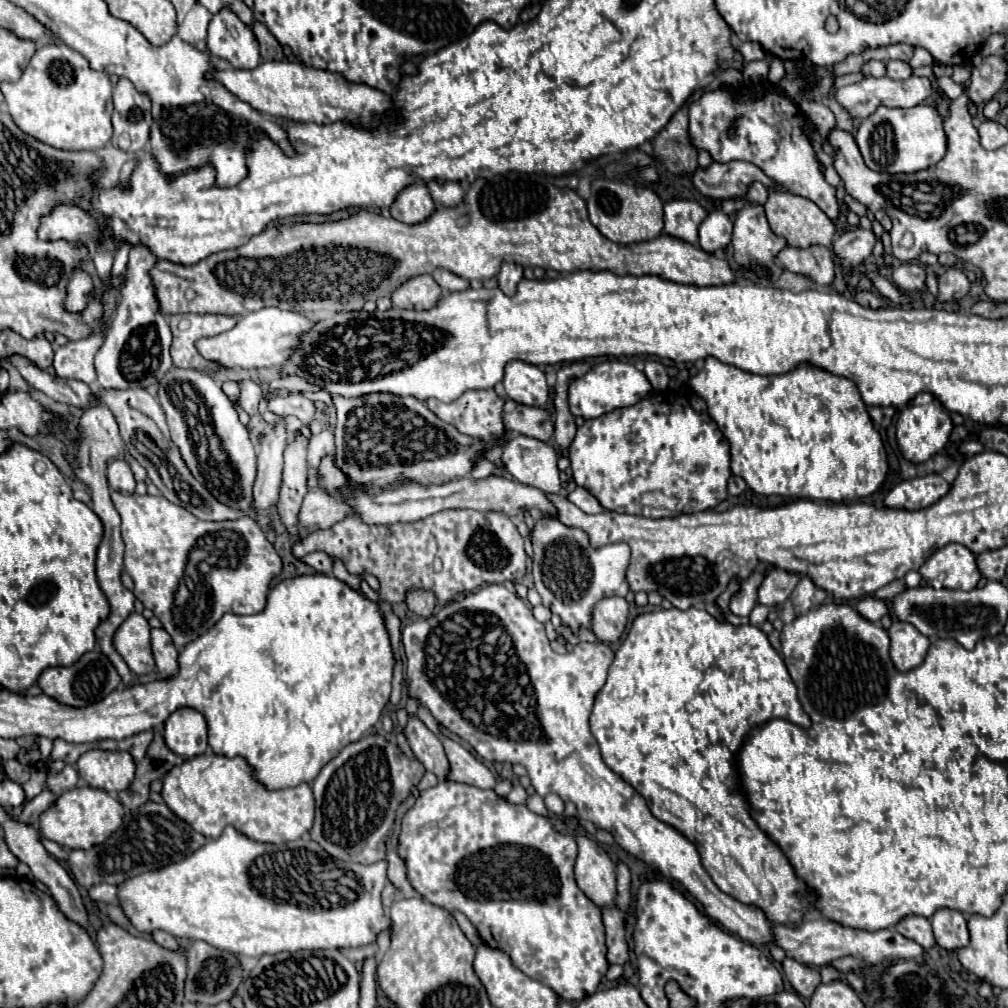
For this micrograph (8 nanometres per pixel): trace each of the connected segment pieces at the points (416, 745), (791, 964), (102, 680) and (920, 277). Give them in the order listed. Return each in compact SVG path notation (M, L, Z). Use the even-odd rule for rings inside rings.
M408 715L404 735L406 735L414 755L426 767L426 771L432 771L438 779L446 779L448 759L446 759L446 755L442 755L444 747L440 743L440 739L416 715Z
M786 957L782 961L782 969L786 979L794 987L794 991L804 999L808 999L814 993L814 989L820 985L820 971L816 967L810 967L792 957Z
M94 649L94 651L88 651L86 655L82 655L70 667L48 667L48 669L44 669L36 683L44 695L52 697L54 701L58 701L62 705L86 707L86 705L98 703L106 695L110 695L120 685L120 675L116 673L116 669L108 661L108 657L100 649Z
M902 263L894 269L892 275L894 285L900 291L912 293L912 291L928 291L926 289L926 269L918 263Z

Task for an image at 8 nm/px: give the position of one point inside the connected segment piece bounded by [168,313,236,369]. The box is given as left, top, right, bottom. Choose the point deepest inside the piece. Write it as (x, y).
(186, 328)

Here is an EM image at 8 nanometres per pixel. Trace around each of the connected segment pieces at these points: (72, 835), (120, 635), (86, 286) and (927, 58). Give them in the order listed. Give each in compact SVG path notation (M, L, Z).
M82 785L62 793L40 815L40 833L64 849L88 849L108 839L108 835L112 835L112 831L120 827L122 815L124 815L124 807L118 799L114 799L106 791L96 791L94 787Z
M140 613L128 615L128 619L116 629L112 645L132 673L148 675L156 669L150 649L150 625Z
M76 269L72 273L72 279L70 279L70 285L68 285L68 297L66 297L68 311L82 311L88 303L92 289L94 289L92 275L84 269Z
M916 47L914 57L910 59L910 65L912 65L914 69L916 69L916 67L932 67L932 65L934 65L934 57L932 57L926 49Z

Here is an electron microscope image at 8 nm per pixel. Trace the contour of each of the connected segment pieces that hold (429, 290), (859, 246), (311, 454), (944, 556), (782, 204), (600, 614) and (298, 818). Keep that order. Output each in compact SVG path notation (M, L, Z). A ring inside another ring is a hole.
M418 275L402 283L392 293L392 305L398 309L428 309L434 307L440 299L442 291L436 287L436 281L430 275Z
M850 229L844 235L840 235L832 249L836 253L836 257L840 259L844 269L852 269L856 265L860 265L866 257L872 255L876 237L872 231L866 229Z
M324 429L310 437L308 443L308 487L318 487L318 465L324 457L332 455L334 451L334 439L332 429Z
M948 543L942 549L938 549L924 561L918 573L922 575L924 581L938 589L946 587L970 591L976 587L980 579L974 553L958 543Z
M772 191L768 195L768 201L764 203L768 223L772 231L780 237L784 237L792 247L810 247L810 245L824 245L830 247L836 235L836 227L832 219L826 217L826 213L810 199L788 193L788 191Z
M624 597L600 599L592 609L592 633L602 643L614 643L626 629L628 601Z
M212 751L172 767L162 779L160 795L178 819L186 821L194 831L200 831L208 839L220 837L222 829L232 825L252 841L286 843L306 835L314 823L314 797L308 783L268 791L252 777L252 771L242 757L228 759Z

